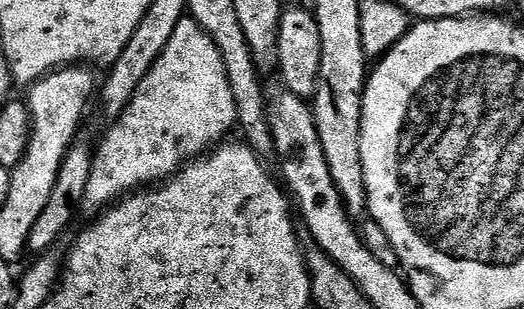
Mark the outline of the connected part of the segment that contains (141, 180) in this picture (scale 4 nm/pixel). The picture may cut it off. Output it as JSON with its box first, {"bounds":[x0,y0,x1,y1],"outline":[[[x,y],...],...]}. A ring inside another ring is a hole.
{"bounds":[82,17,237,212],"outline":[[[184,17],[173,29],[173,37],[169,37],[169,45],[157,57],[153,69],[141,81],[135,90],[133,101],[110,124],[107,136],[100,147],[93,151],[93,169],[89,173],[89,185],[85,185],[85,197],[82,210],[102,212],[116,201],[152,185],[162,184],[171,176],[183,170],[192,159],[198,159],[210,152],[216,145],[224,142],[227,135],[237,127],[237,105],[233,105],[233,89],[229,85],[229,77],[225,77],[225,61],[221,61],[221,53],[217,45],[190,17]]]}

